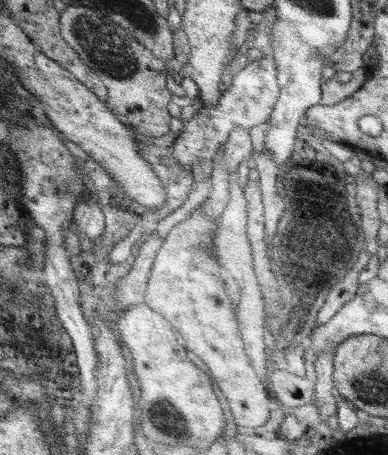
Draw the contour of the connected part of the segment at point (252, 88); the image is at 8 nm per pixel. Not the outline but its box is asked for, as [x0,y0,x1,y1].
[170,55,278,176]

